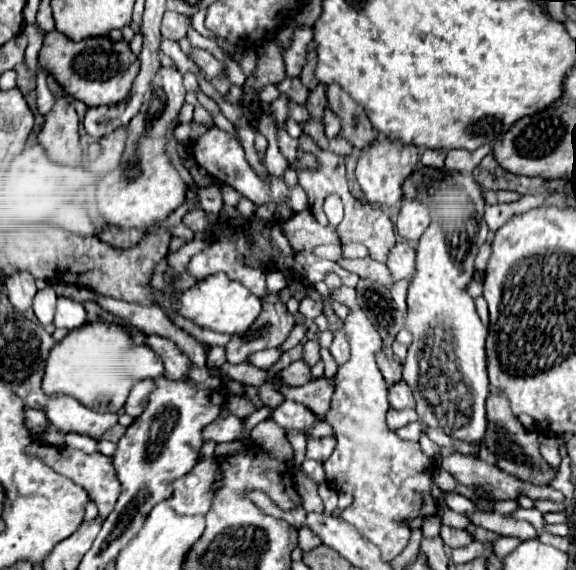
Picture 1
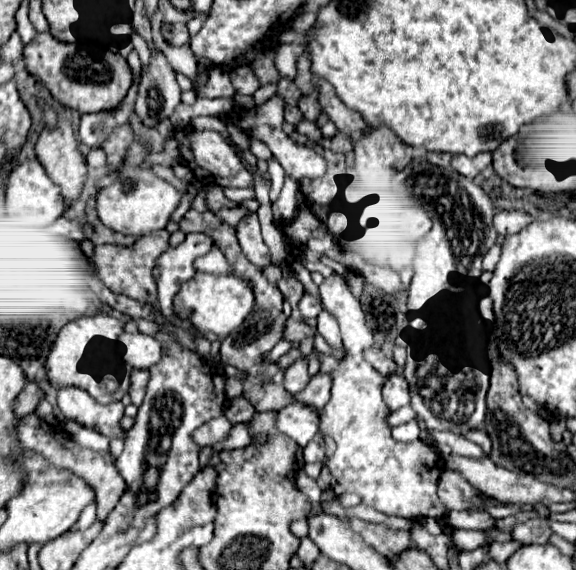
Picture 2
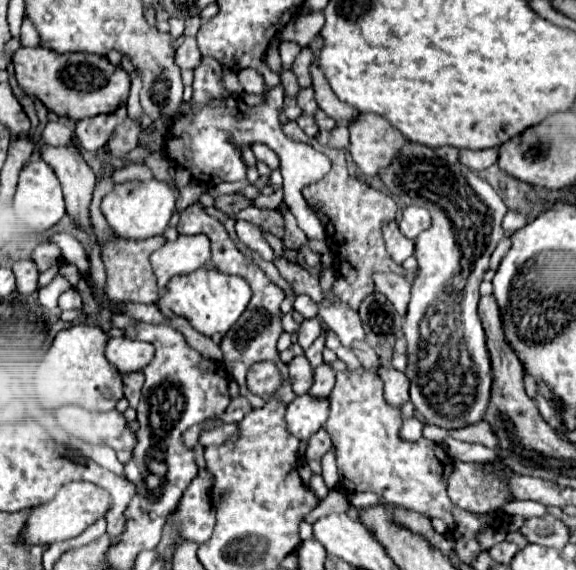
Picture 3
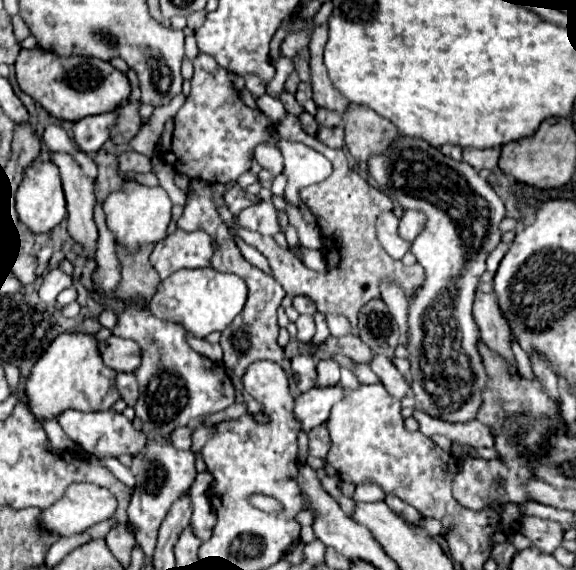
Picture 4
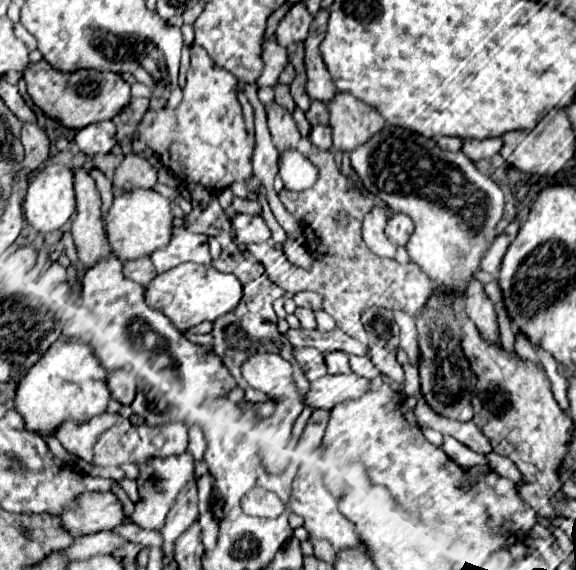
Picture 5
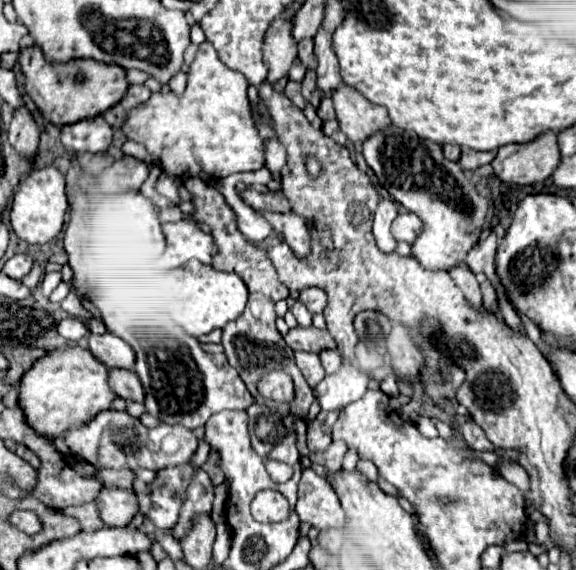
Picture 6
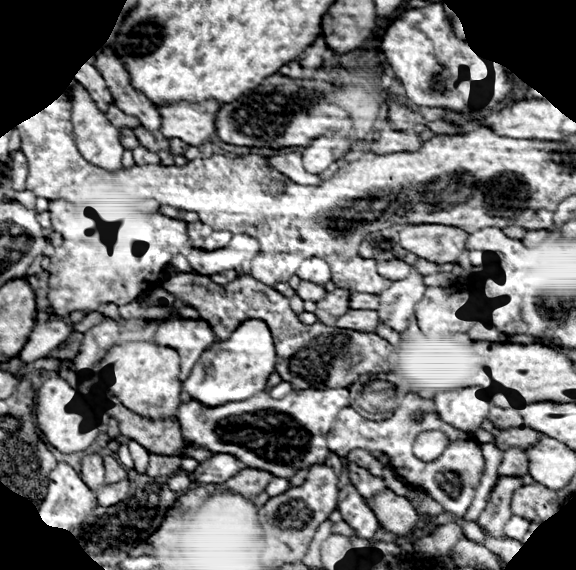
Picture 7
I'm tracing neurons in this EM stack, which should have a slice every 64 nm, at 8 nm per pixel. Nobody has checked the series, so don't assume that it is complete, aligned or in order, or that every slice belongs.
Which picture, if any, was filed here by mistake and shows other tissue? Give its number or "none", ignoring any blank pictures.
none

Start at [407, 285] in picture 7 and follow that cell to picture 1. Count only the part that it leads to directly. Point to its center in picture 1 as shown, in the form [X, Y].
[290, 415]

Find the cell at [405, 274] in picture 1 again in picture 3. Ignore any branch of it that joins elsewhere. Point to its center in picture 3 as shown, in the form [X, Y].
[400, 248]

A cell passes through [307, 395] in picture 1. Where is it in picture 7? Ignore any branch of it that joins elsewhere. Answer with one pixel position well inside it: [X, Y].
[364, 300]

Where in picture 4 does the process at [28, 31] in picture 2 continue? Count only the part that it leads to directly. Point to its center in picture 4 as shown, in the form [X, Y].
[12, 0]

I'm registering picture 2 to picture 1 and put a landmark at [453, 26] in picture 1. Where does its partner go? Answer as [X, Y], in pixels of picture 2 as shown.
[445, 27]

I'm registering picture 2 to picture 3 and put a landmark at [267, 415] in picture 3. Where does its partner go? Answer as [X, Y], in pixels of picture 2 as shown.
[266, 417]

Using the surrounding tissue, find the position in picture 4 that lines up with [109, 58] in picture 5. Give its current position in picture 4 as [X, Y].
[106, 50]

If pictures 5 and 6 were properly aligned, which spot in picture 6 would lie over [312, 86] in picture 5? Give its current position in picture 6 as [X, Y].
[321, 85]

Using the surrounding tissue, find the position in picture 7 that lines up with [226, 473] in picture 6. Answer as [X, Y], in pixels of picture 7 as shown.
[376, 457]

